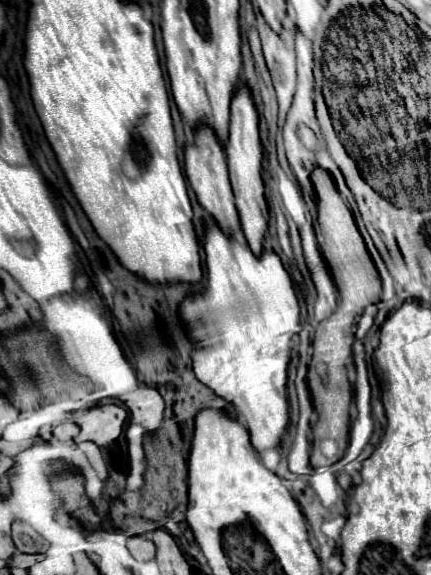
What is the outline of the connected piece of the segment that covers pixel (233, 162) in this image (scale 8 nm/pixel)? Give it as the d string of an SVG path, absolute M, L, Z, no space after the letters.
M243 85L237 89L233 103L231 103L231 123L229 123L229 143L225 145L227 165L229 165L229 177L231 187L235 193L235 207L239 211L241 227L247 237L249 249L255 257L261 257L261 253L267 247L267 223L269 223L269 211L263 195L263 179L261 179L261 143L259 143L259 119L257 109L253 105L253 99L249 95L249 89Z

